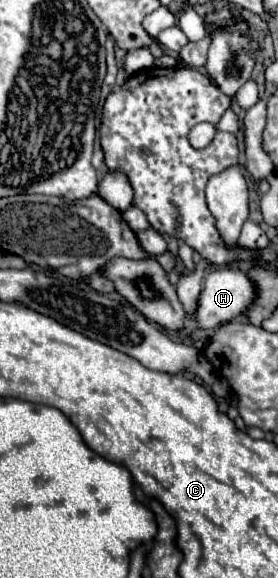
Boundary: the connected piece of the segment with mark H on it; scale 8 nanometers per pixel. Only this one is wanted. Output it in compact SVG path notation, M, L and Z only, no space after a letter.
M215 269L205 277L193 321L201 329L217 329L243 315L249 303L253 303L253 283L245 279L245 271Z

